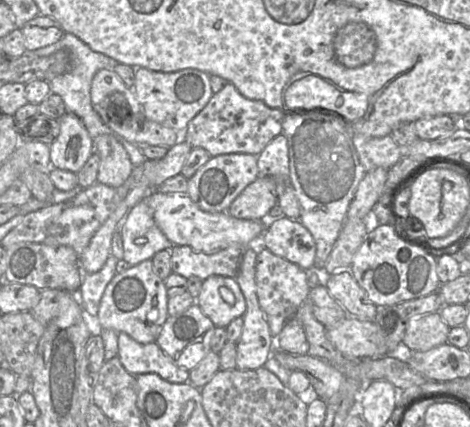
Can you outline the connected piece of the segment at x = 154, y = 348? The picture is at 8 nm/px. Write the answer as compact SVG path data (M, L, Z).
M125 332L118 333L118 357L132 375L156 373L171 383L189 382L189 371L179 367L156 342L141 344Z

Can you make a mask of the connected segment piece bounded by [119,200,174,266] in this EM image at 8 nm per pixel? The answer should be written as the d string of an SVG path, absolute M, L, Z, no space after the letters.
M144 200L129 211L119 231L123 242L123 259L130 266L151 260L159 251L170 250L174 246L155 223L153 210Z

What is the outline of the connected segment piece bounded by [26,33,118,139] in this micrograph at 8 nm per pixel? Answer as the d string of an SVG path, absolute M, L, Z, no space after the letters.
M64 33L62 38L56 43L26 53L30 53L33 56L45 57L59 50L67 50L70 59L70 68L64 74L48 81L51 92L62 98L66 112L73 113L80 118L92 139L102 134L112 134L113 132L103 123L100 116L93 109L90 90L94 75L101 69L113 70L118 62L102 53L95 52L85 42L71 33Z

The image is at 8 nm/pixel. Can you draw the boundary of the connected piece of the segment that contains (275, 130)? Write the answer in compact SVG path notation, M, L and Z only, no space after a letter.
M227 83L188 123L180 140L192 148L206 150L211 157L231 153L259 155L273 138L282 133L283 119L280 110L271 109L262 101L245 98L232 83Z

